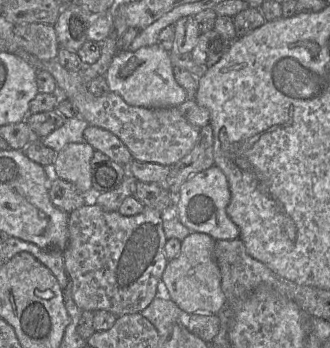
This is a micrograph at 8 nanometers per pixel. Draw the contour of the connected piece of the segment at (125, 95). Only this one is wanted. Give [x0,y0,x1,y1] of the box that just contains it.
[105,44,187,108]

